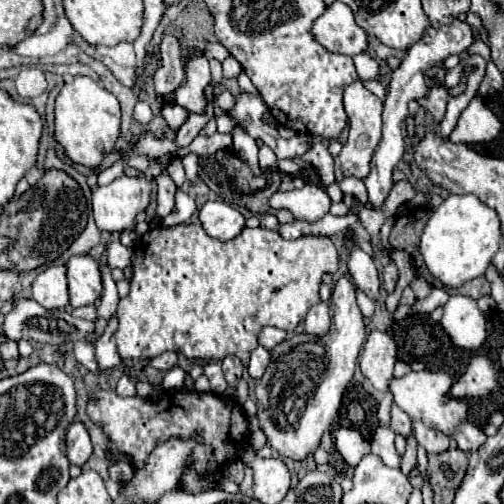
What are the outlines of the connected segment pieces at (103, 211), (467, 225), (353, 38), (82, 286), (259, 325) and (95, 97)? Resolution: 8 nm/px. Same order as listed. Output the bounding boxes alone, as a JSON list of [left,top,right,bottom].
[[93,158,163,233],[421,195,501,287],[313,1,367,55],[67,255,101,307],[117,225,337,367],[55,77,119,167]]

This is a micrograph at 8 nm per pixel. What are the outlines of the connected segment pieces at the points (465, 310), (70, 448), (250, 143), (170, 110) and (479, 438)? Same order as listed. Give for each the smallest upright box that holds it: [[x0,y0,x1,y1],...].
[[441,295,487,349],[67,421,93,465],[233,125,263,177],[161,105,189,131],[455,423,487,453]]

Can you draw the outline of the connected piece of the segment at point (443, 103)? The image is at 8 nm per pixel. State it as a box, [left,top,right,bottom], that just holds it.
[421,77,467,121]

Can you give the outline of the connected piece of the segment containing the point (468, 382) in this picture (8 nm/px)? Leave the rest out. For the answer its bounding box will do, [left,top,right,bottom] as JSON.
[450,357,497,399]

